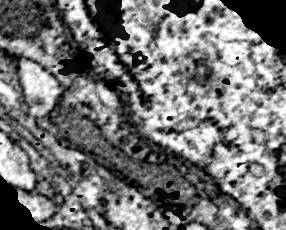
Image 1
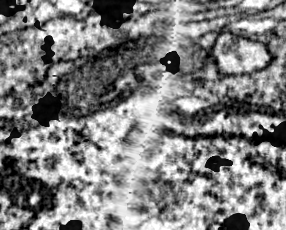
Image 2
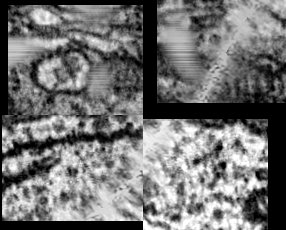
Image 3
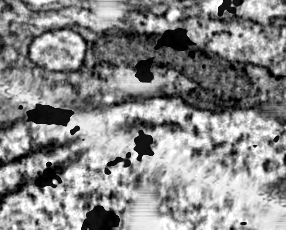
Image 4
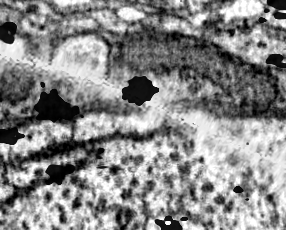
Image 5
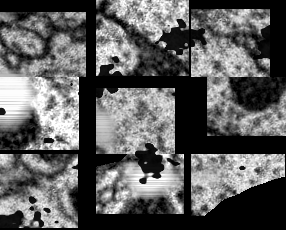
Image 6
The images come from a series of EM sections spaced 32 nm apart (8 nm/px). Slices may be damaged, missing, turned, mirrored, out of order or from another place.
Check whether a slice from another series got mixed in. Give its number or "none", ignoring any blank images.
6

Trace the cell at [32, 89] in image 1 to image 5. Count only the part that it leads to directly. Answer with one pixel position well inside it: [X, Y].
[83, 56]

